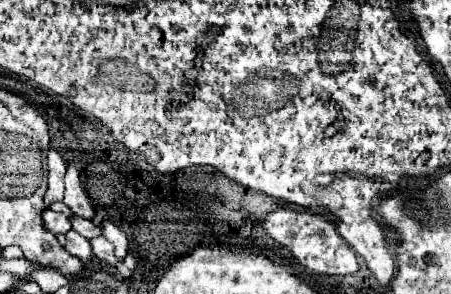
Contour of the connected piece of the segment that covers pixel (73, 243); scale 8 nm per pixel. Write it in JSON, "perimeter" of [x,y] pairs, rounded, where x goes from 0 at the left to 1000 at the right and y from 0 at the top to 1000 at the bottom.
{"perimeter":[[[155,782],[155,789],[146,789],[146,837],[142,837],[160,871],[173,871],[182,891],[191,891],[191,884],[200,884],[200,871],[204,871],[204,837],[200,837],[200,823],[182,803],[182,796],[173,796],[169,782]]]}

